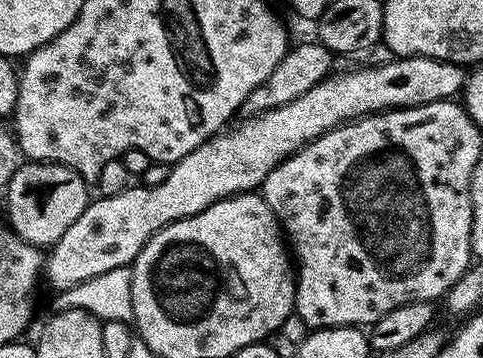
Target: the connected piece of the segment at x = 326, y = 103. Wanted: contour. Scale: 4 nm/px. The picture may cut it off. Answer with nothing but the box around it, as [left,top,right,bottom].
[43,56,467,292]

